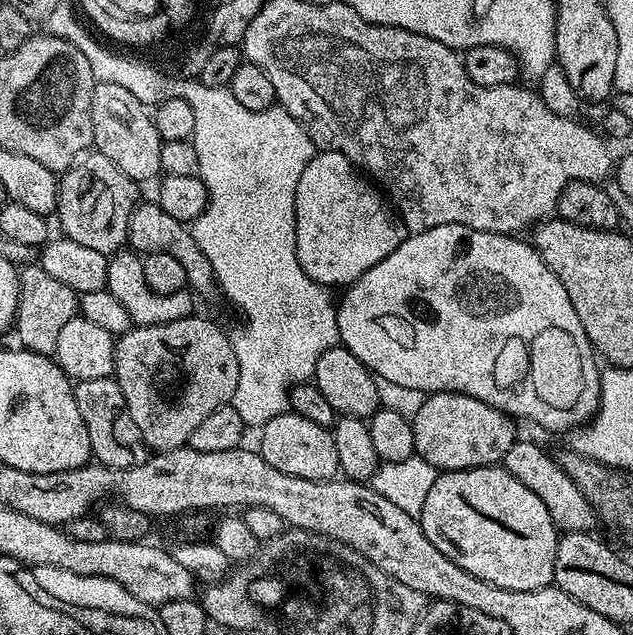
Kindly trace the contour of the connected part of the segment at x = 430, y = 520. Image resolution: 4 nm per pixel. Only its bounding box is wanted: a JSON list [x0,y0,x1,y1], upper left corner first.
[418,466,558,591]

